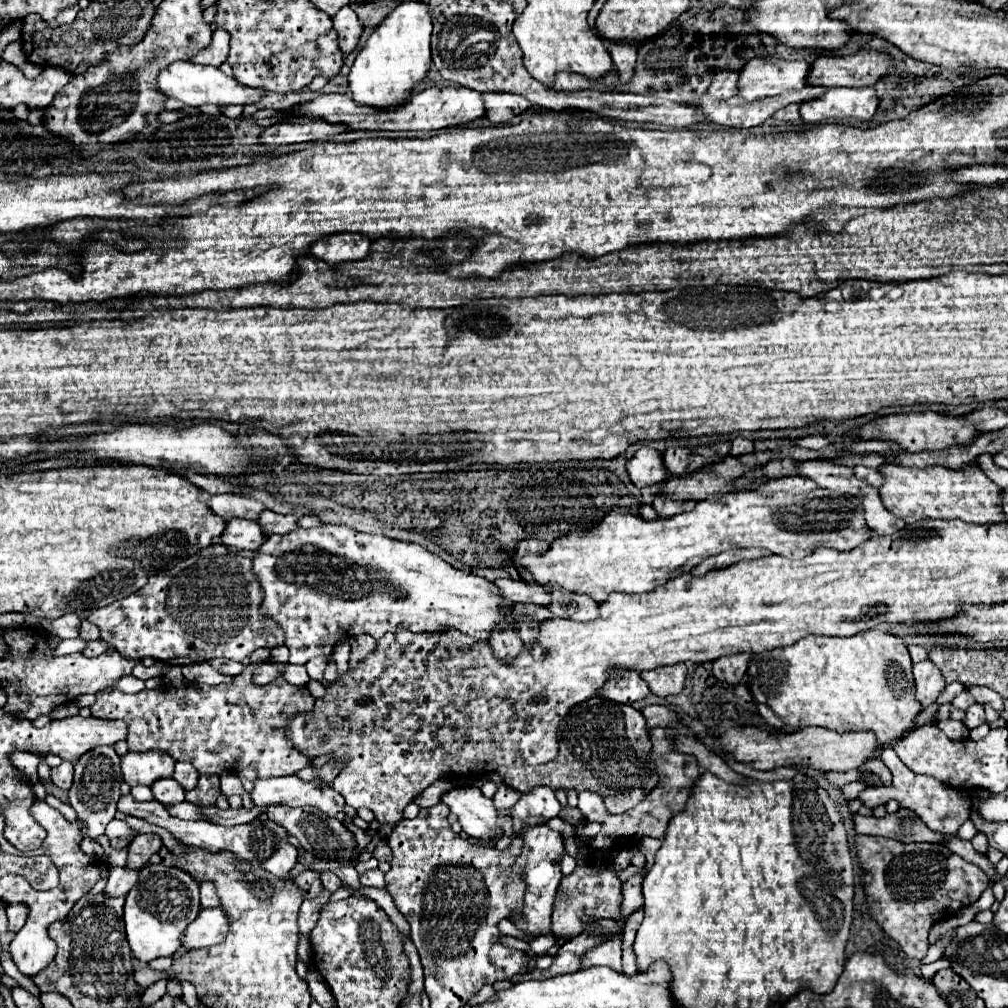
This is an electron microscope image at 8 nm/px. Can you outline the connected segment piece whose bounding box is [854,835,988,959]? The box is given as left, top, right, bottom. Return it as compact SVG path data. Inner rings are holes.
M856 835L854 845L860 869L866 873L862 885L872 919L914 959L926 955L930 927L978 901L988 885L988 877L978 865L964 861L942 843L900 843L886 837Z

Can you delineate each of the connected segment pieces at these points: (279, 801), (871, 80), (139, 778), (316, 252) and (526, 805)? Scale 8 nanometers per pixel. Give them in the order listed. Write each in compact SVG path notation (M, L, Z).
M296 775L256 779L254 791L250 793L256 805L290 805L318 807L326 817L336 817L344 809L344 799L338 791L322 781L302 781Z
M860 51L848 57L818 57L808 71L808 85L822 87L870 87L892 67L892 57L876 51Z
M128 751L122 757L122 777L124 781L132 785L150 785L156 779L172 777L174 771L174 759L162 751Z
M334 233L310 243L310 253L318 259L324 259L330 265L366 259L370 251L370 239L358 233Z
M536 787L534 791L522 793L520 801L516 803L512 811L514 819L514 833L524 835L524 831L532 825L542 825L550 821L552 817L558 817L560 813L560 803L548 787Z

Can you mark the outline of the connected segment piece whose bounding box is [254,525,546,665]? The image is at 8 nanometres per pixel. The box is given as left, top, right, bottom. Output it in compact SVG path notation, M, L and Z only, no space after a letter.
M320 525L312 529L298 527L286 535L270 535L266 543L262 543L258 555L254 557L254 573L264 589L262 611L284 629L286 647L290 649L288 663L294 665L304 665L318 655L328 657L338 641L346 641L360 633L380 639L384 633L396 631L402 625L414 633L440 633L456 629L470 635L476 633L476 641L488 641L492 631L500 629L498 625L502 621L520 633L520 639L534 659L542 661L546 657L546 649L538 645L542 621L534 621L528 615L514 617L506 613L508 607L514 607L514 601L504 599L492 581L454 569L438 555L416 543L396 541L384 535L358 533L346 525Z

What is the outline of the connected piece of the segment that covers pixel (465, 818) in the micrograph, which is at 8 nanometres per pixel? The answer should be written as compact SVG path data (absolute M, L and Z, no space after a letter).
M454 787L440 797L442 803L450 807L462 829L470 837L480 839L496 839L498 829L498 813L492 799L484 797L478 787Z

